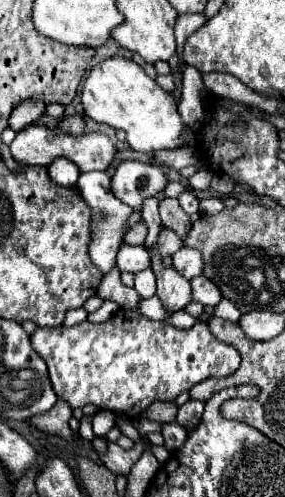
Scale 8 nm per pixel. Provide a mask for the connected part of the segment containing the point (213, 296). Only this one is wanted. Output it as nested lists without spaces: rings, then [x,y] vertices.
[[[195,277],[191,283],[191,299],[201,305],[217,305],[221,301],[221,291],[205,277]]]

